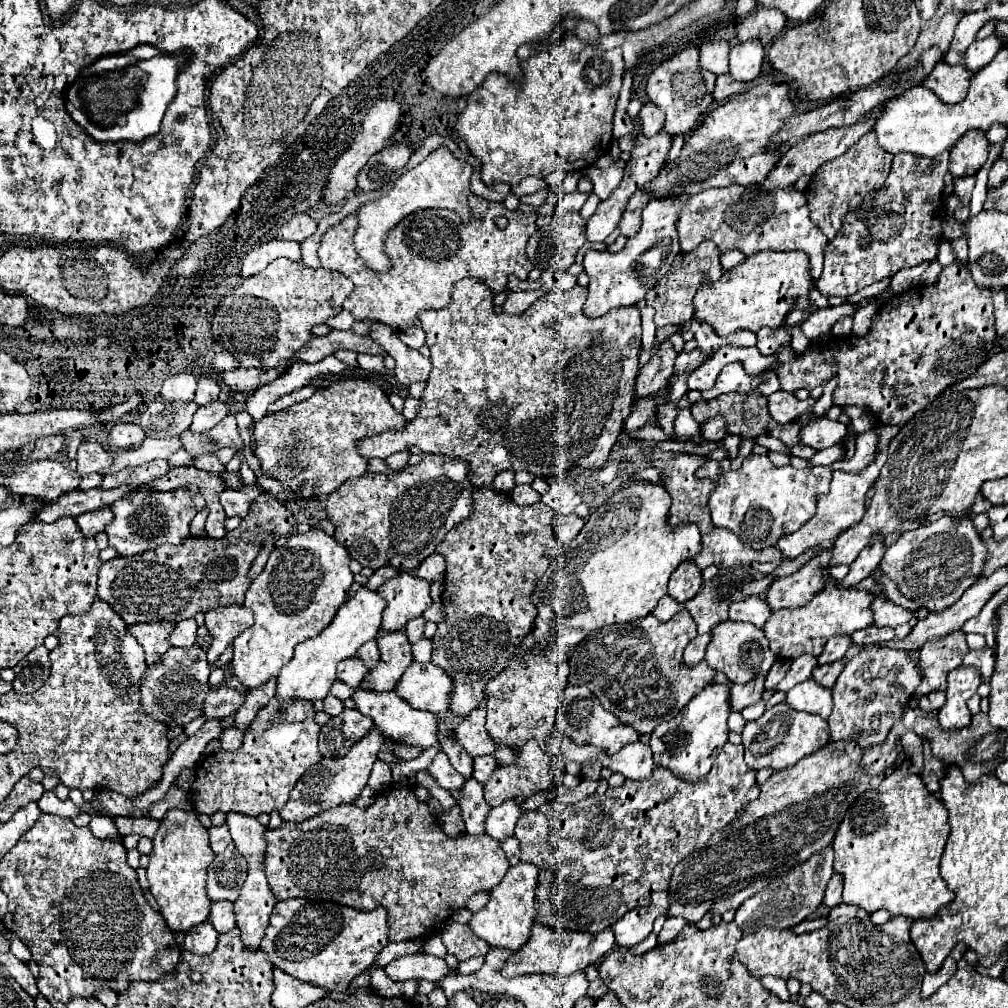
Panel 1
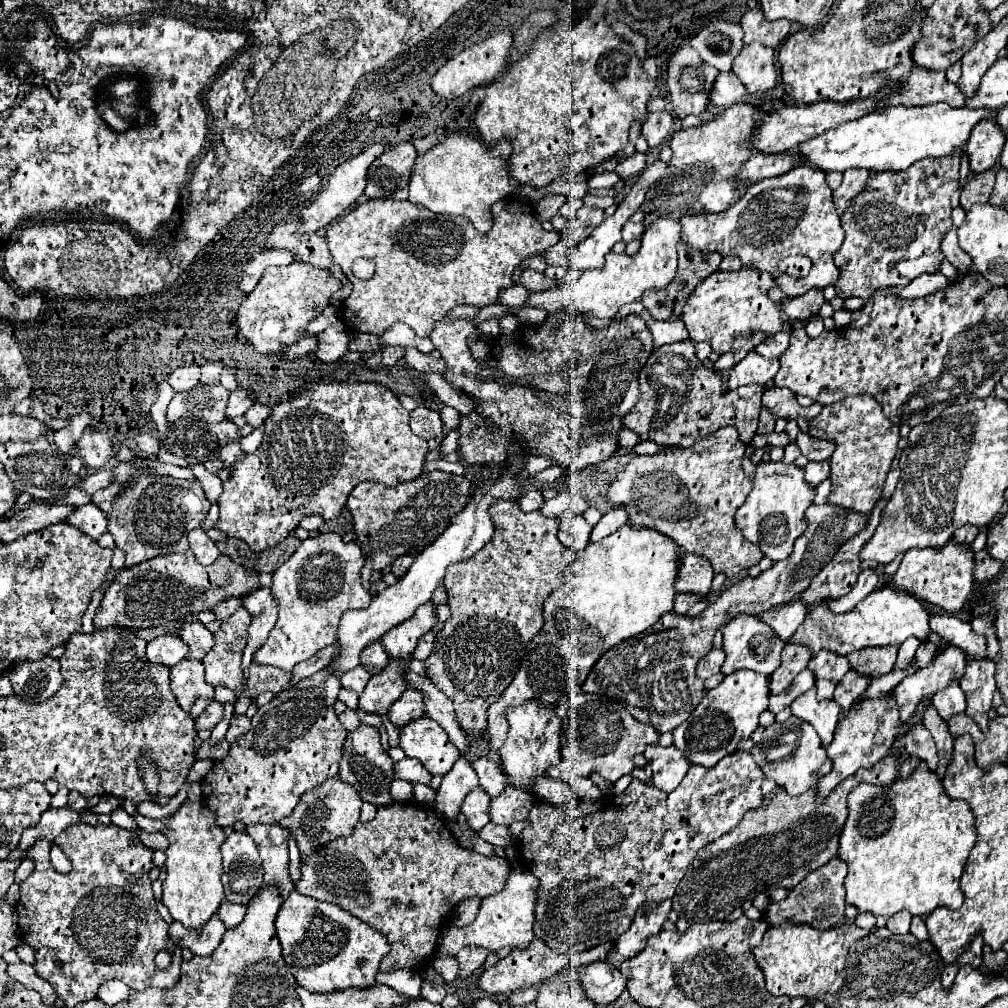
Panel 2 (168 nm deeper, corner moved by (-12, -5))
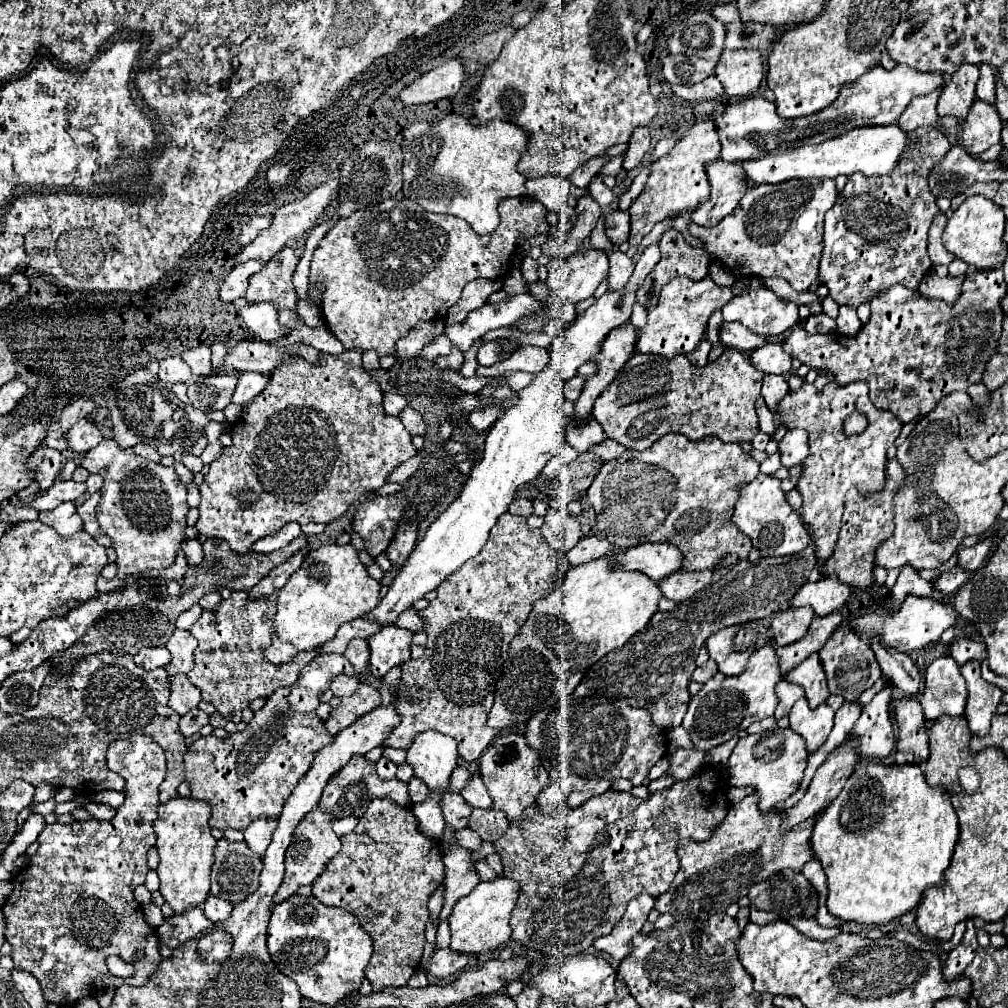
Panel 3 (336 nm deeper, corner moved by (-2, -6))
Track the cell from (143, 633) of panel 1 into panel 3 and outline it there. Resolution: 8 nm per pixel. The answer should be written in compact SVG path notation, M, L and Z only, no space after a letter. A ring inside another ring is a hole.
M158 646L158 648L142 648L136 656L134 662L146 670L154 670L158 666L166 666L170 662L170 652L166 652L166 648Z

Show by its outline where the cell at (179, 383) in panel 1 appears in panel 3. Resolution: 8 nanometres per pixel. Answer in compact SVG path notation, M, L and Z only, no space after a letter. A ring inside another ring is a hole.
M164 358L160 360L160 372L162 382L194 382L194 376L190 374L190 368L182 358Z

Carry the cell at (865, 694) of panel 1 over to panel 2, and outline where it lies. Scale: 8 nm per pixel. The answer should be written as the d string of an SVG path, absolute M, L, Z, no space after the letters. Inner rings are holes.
M886 695L884 699L876 699L876 701L868 699L868 701L860 703L860 707L862 707L860 711L854 711L852 707L850 707L850 711L844 711L844 719L836 727L834 741L828 747L832 771L816 785L816 791L818 791L816 803L824 801L838 783L842 783L846 777L854 775L858 769L868 769L868 767L876 765L884 755L888 755L888 751L896 739L898 707L890 695Z

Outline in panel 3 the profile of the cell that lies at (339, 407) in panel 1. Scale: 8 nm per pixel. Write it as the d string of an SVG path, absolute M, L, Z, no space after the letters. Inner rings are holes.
M346 350L340 356L322 354L320 364L310 364L304 358L290 358L290 362L284 362L282 366L276 366L272 376L270 376L268 386L262 390L262 394L258 394L258 398L254 398L254 402L250 402L250 406L244 408L242 418L230 428L232 446L224 448L224 452L210 464L210 472L206 474L204 484L200 486L202 502L198 506L200 508L200 518L196 522L196 528L198 528L200 536L226 540L234 552L248 554L260 538L274 536L288 522L298 522L298 524L322 522L322 524L328 524L328 522L340 518L352 504L356 504L364 496L364 492L380 490L386 484L386 478L390 476L390 472L416 454L416 448L412 444L412 436L402 426L398 416L390 416L390 414L384 412L382 400L384 400L384 394L382 394L380 386L362 368L362 352L360 350Z

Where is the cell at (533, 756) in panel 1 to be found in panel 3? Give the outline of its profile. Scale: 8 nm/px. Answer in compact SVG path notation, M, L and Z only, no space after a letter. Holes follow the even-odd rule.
M474 808L468 826L472 830L476 830L482 840L496 842L506 832L508 818L506 818L506 814L502 810L494 810L494 808Z

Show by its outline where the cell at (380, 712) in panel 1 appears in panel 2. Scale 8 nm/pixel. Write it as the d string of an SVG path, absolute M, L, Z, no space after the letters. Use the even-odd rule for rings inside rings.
M426 715L400 729L400 747L408 757L418 759L430 775L446 775L460 757L448 735Z

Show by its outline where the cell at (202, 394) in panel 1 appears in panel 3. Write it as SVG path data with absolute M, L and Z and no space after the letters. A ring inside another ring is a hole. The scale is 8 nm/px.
M200 346L200 348L192 348L188 352L184 352L184 362L190 366L192 374L196 376L210 376L210 348L208 346Z

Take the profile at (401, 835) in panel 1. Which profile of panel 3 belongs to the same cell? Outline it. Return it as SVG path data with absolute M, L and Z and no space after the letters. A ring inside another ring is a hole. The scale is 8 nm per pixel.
M376 798L370 802L368 810L362 814L354 832L340 838L340 852L328 862L324 872L312 884L312 896L326 906L344 908L354 914L362 928L374 940L374 954L366 966L366 978L372 982L374 990L386 986L406 986L408 978L418 970L422 950L426 944L424 928L428 922L428 898L444 882L444 860L438 842L430 840L418 830L412 808L394 804L388 798Z

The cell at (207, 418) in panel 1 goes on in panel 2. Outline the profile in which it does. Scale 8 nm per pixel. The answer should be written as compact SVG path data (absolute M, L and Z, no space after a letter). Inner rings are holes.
M236 389L236 391L230 395L226 419L234 419L234 417L238 417L238 415L244 415L252 405L254 405L254 397L250 395L250 391L246 391L246 389Z

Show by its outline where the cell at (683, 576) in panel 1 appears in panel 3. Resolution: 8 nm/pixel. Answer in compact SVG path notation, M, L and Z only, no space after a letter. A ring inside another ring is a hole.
M640 544L630 550L616 550L614 554L622 568L640 570L654 582L680 572L684 562L684 554L670 544Z

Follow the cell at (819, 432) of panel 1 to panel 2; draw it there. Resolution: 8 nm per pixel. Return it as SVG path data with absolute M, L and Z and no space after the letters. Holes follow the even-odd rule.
M798 433L796 445L800 447L802 455L808 457L808 461L826 461L834 451L832 443L822 441L822 439L814 439L808 433Z

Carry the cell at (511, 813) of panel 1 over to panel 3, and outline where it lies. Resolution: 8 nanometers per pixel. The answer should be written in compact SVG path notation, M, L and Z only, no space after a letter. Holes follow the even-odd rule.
M464 828L464 830L458 830L456 832L456 842L468 850L478 850L482 846L482 838L470 830L470 828Z

